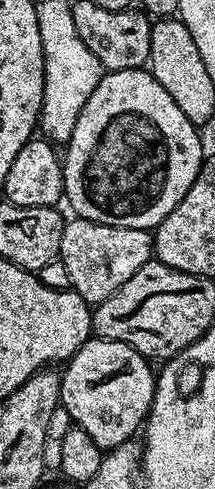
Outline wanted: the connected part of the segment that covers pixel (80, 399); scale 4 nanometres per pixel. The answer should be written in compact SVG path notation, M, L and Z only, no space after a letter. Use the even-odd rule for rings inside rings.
M97 336L87 338L80 349L65 363L61 371L60 404L68 412L71 423L84 428L84 432L88 432L92 440L96 440L96 444L103 452L112 451L120 444L131 441L137 435L134 433L137 430L139 433L143 429L154 399L156 374L153 369L150 371L150 366L151 363L140 352L136 352L136 348Z

